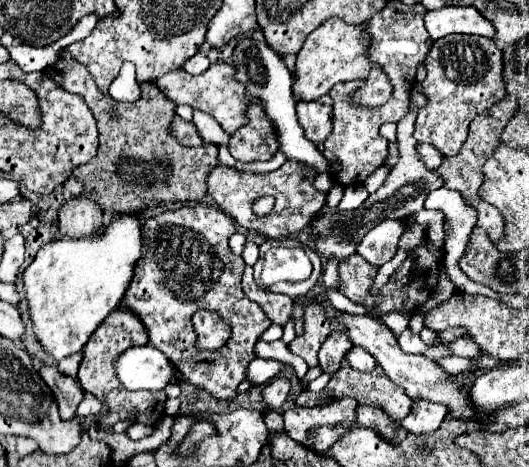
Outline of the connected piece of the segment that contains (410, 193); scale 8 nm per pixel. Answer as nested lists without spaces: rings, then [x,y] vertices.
[[[409,110],[399,122],[397,122],[397,146],[399,146],[399,152],[401,152],[401,158],[399,162],[393,166],[389,178],[385,180],[385,184],[375,192],[375,194],[369,194],[369,198],[357,208],[357,210],[351,210],[351,212],[341,212],[337,214],[335,212],[335,206],[339,204],[339,200],[343,198],[343,188],[341,184],[335,184],[331,188],[331,192],[327,194],[327,202],[325,202],[325,214],[321,218],[317,218],[313,224],[311,224],[311,236],[315,240],[315,248],[317,252],[329,260],[329,258],[335,258],[337,262],[343,262],[345,258],[349,258],[351,254],[355,254],[359,242],[363,240],[363,236],[373,228],[377,226],[379,222],[387,220],[387,218],[393,218],[393,220],[403,220],[407,218],[409,214],[415,214],[423,208],[423,202],[427,198],[427,194],[431,190],[437,190],[445,184],[445,180],[439,176],[437,170],[429,170],[423,162],[423,158],[419,156],[417,148],[415,148],[415,138],[413,138],[413,124],[415,124],[415,116],[417,112]]]

